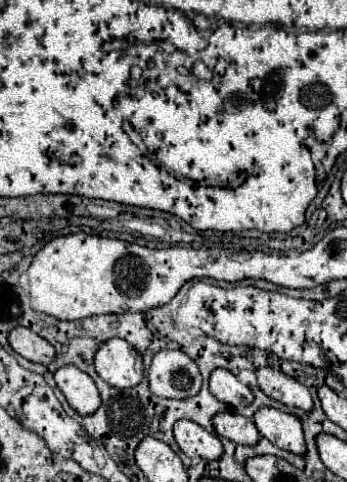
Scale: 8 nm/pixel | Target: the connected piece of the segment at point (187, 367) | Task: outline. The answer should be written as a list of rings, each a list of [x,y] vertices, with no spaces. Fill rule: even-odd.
[[[159,350],[149,368],[149,388],[161,398],[189,398],[201,388],[201,374],[183,350]]]

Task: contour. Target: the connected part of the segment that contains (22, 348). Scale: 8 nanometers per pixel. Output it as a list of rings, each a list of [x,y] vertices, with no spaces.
[[[17,326],[9,332],[9,346],[23,358],[39,364],[49,364],[55,358],[55,348],[37,336],[33,330]]]

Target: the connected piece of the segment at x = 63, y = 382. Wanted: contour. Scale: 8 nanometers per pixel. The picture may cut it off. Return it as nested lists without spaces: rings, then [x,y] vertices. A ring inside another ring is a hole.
[[[67,364],[67,366],[57,368],[55,382],[59,390],[65,394],[69,406],[81,416],[93,414],[99,408],[101,398],[99,398],[95,382],[89,378],[89,374],[85,374],[77,366]]]

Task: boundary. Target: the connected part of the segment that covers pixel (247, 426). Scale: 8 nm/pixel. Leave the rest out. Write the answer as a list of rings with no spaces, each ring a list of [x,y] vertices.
[[[219,412],[213,416],[213,428],[219,436],[229,438],[231,442],[237,444],[247,444],[253,446],[259,440],[259,430],[253,424],[253,418],[247,416],[239,416],[235,412]]]

